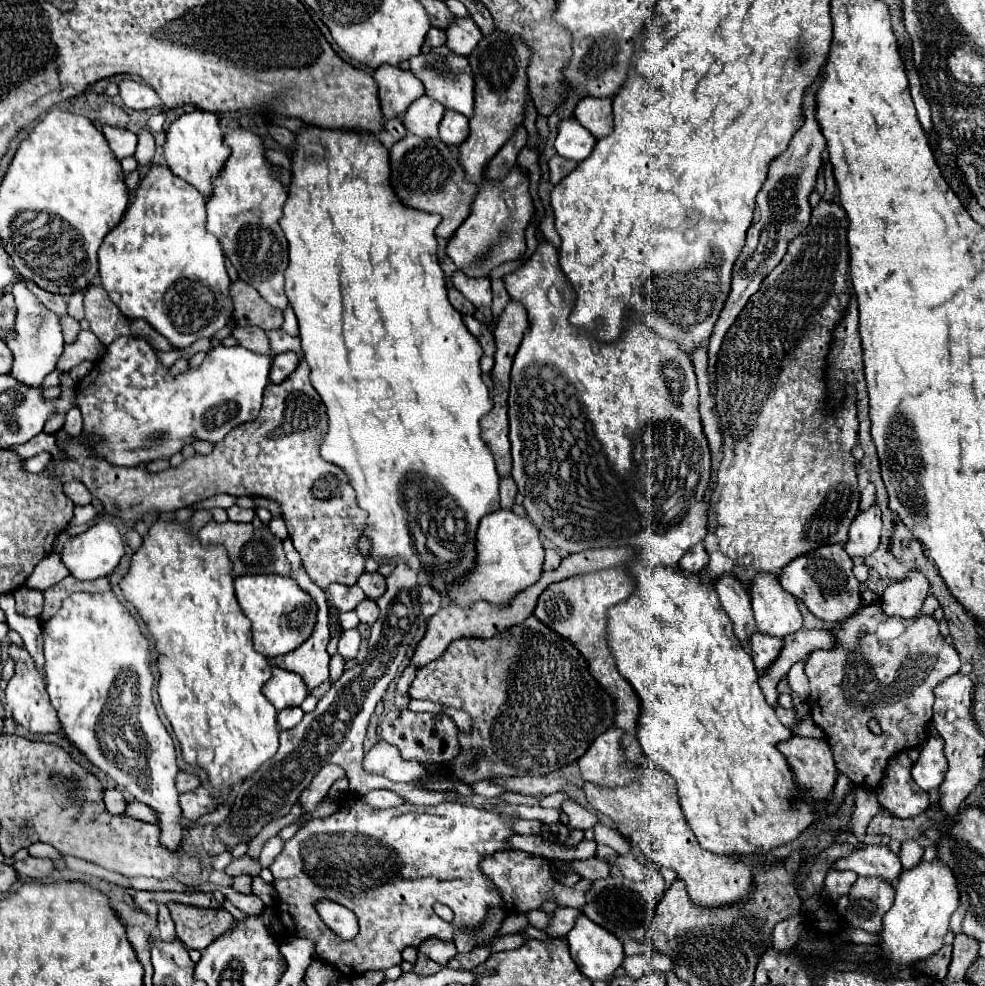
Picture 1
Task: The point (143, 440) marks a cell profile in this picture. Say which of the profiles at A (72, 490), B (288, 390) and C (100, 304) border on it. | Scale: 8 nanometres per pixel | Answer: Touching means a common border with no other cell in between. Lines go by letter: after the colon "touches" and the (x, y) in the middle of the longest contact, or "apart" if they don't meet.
A: apart
B: touches (107, 461)
C: touches (134, 337)

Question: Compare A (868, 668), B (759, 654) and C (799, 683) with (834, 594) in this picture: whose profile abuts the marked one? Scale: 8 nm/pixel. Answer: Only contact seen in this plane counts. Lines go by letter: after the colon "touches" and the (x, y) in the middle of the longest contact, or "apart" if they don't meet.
A: touches (850, 615)
B: apart
C: apart

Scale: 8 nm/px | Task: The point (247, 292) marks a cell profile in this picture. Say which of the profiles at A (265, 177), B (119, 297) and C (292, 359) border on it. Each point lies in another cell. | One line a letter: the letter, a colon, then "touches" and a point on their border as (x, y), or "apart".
A: touches (260, 295)
B: touches (230, 300)
C: apart

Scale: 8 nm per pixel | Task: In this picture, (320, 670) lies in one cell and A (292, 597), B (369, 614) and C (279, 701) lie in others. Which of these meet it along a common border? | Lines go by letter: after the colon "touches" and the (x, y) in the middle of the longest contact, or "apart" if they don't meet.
A: touches (316, 616)
B: apart
C: touches (295, 672)

